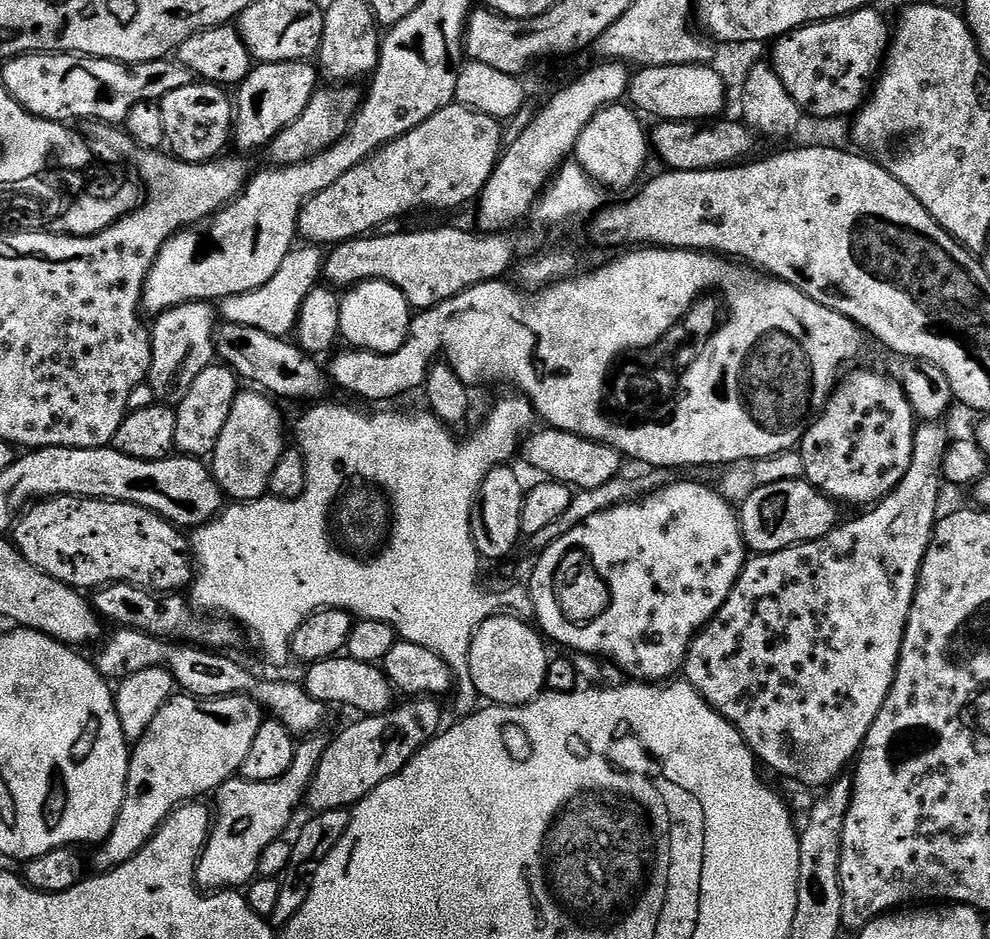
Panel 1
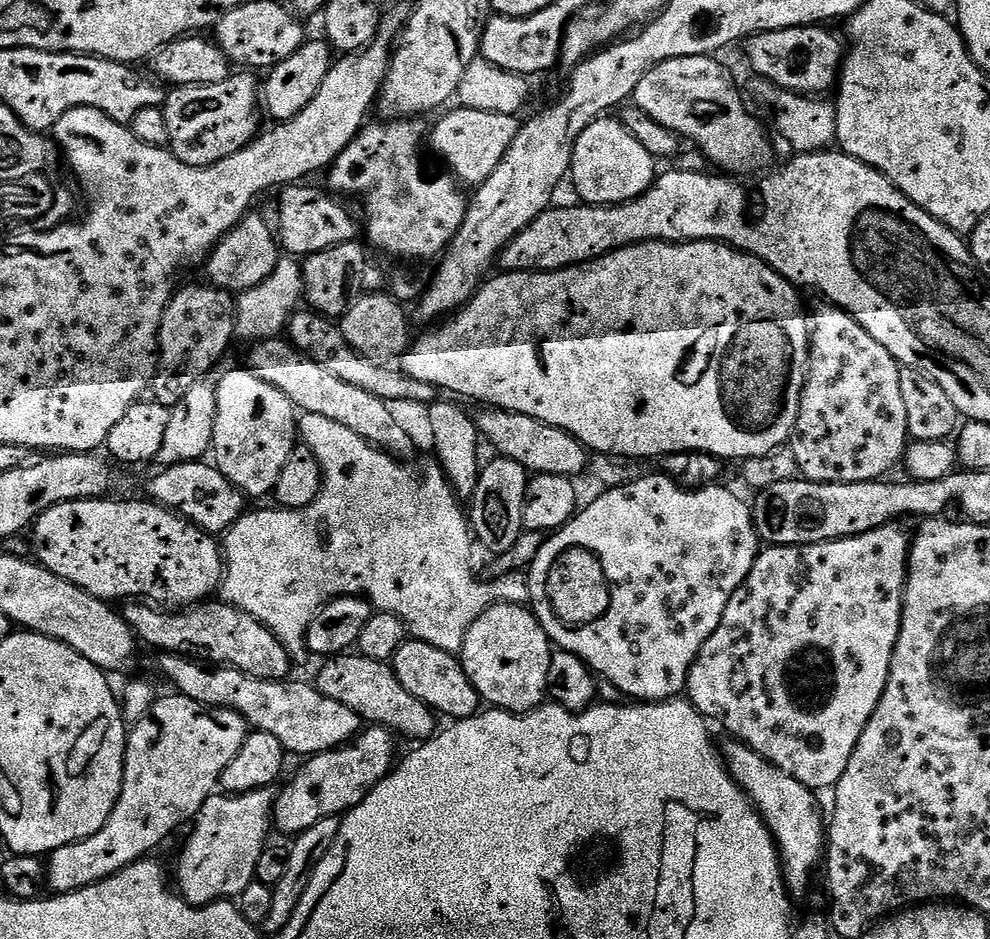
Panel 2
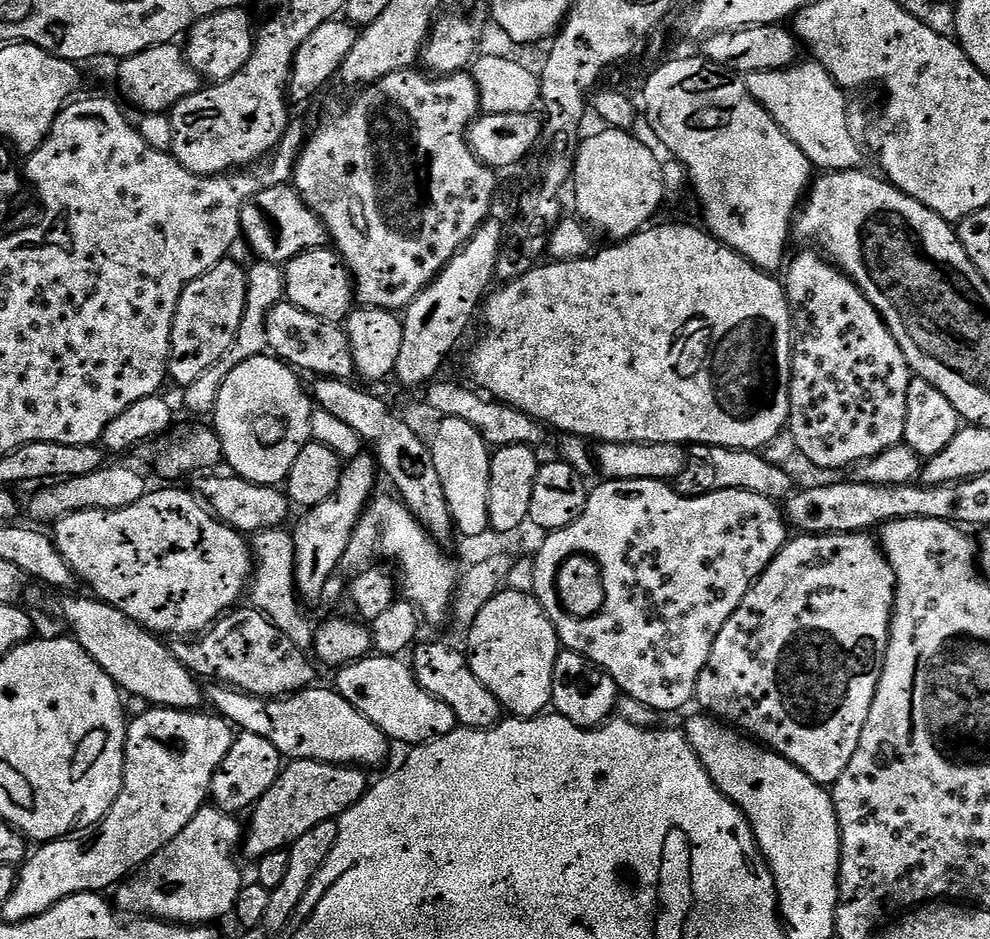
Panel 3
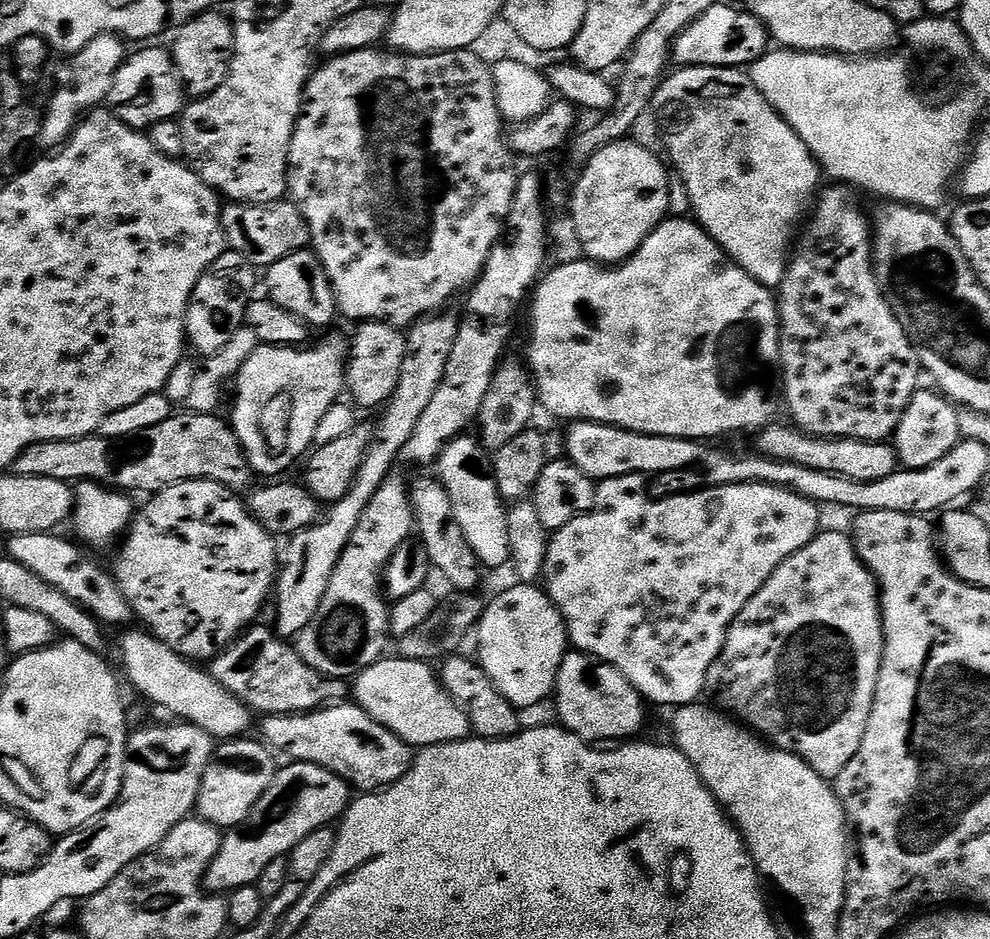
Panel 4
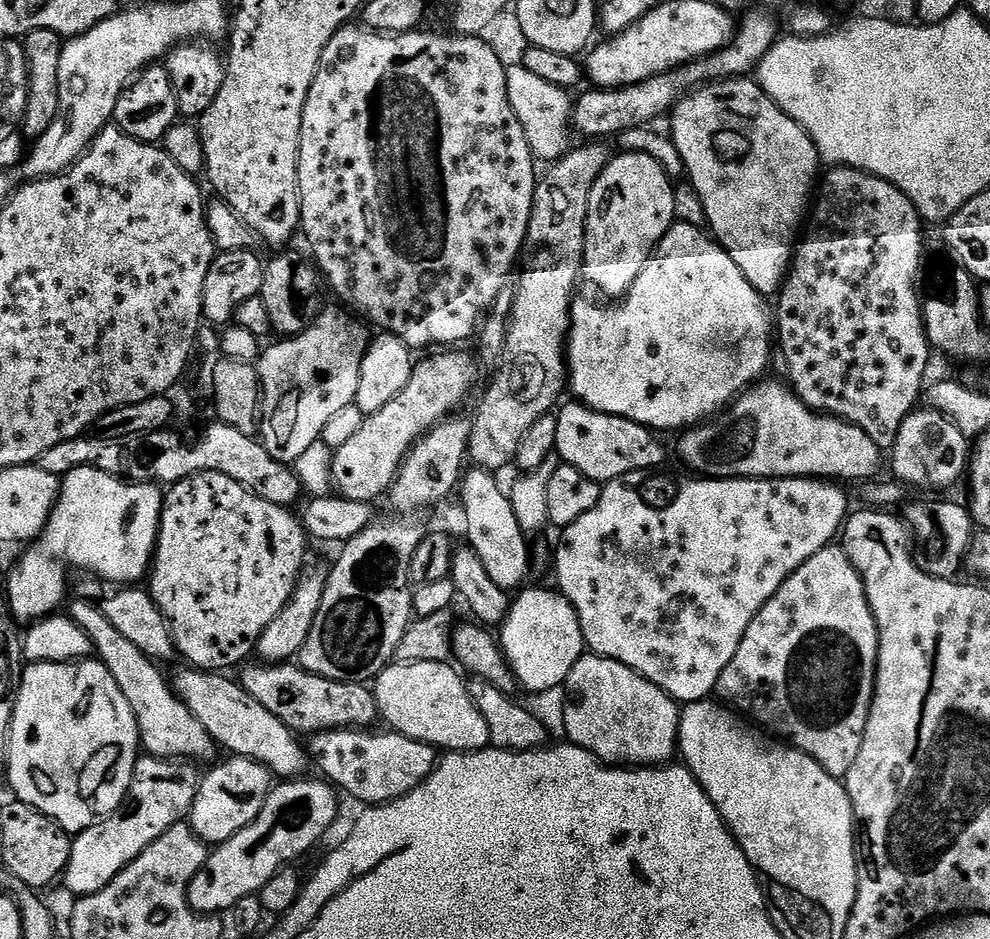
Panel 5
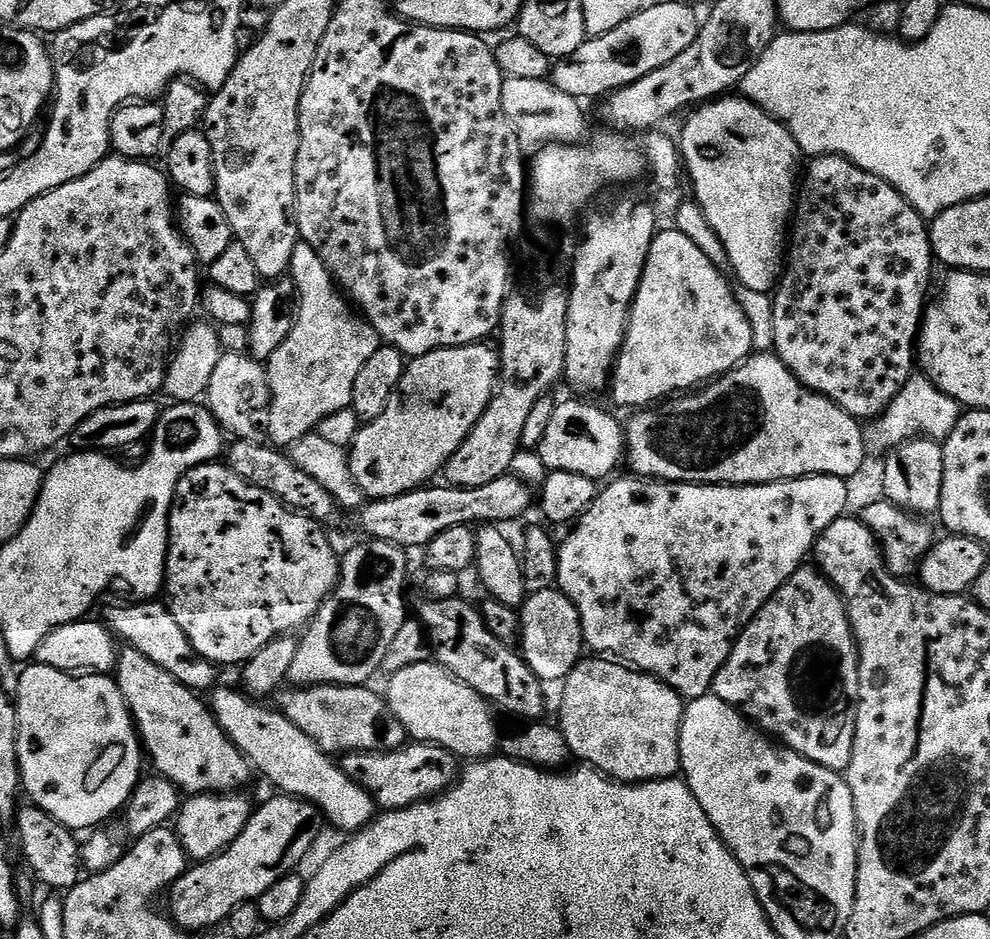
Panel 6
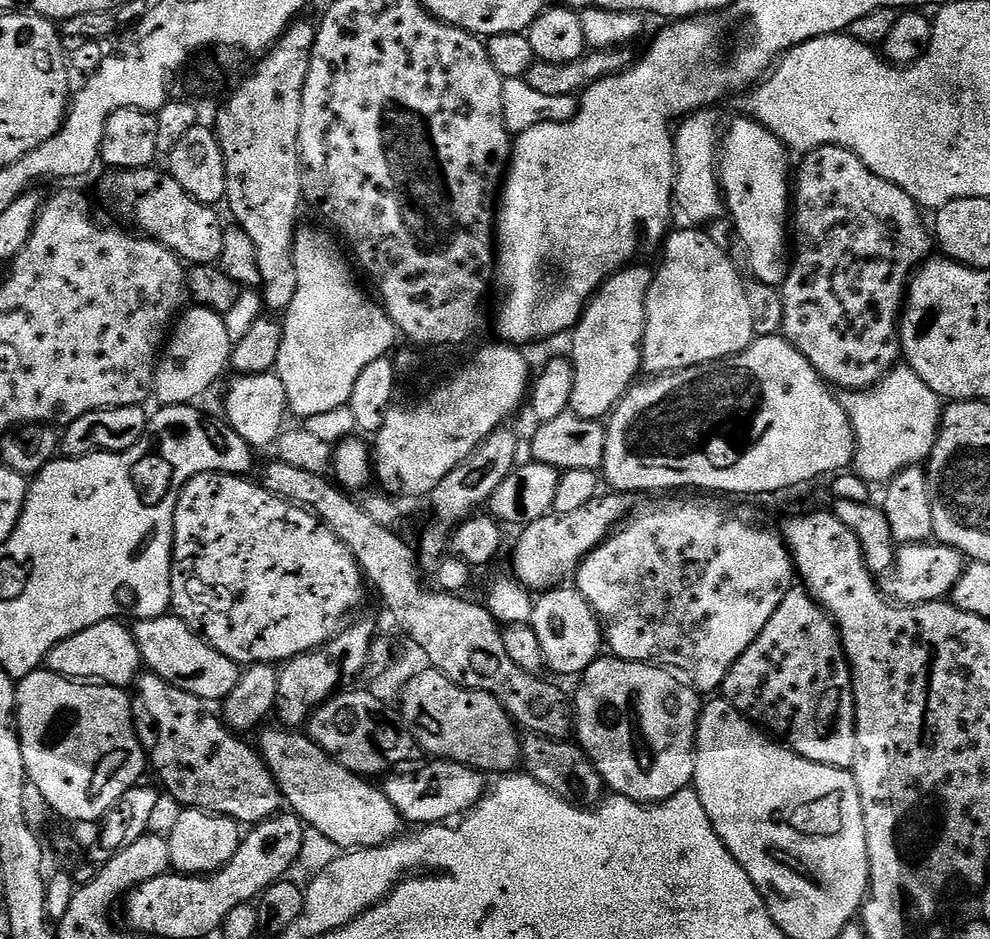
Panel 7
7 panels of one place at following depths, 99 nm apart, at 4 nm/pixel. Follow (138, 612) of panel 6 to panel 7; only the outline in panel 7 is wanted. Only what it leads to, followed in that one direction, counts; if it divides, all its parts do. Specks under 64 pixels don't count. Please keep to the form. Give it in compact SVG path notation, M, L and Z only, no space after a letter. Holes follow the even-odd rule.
M175 614L135 621L132 637L136 639L143 667L151 675L170 682L170 686L178 690L186 690L186 694L194 694L200 700L222 702L240 681L241 665L211 648L195 628L189 628L187 622Z

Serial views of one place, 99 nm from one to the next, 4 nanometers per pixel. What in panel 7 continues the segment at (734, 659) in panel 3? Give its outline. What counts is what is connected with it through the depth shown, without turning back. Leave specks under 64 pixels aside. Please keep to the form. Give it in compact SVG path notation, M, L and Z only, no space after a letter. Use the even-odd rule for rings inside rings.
M793 586L786 594L786 598L782 598L782 606L778 606L778 610L774 610L774 618L770 618L770 622L766 622L766 630L762 630L762 634L758 634L758 638L749 646L746 654L742 654L742 658L738 658L738 662L732 664L728 677L724 679L722 685L722 696L728 703L733 704L741 714L747 716L753 724L769 733L777 732L777 734L772 733L777 737L785 736L785 738L780 738L786 741L787 747L791 748L797 756L805 756L810 762L818 762L826 766L851 769L856 749L856 699L852 693L852 669L849 668L848 660L844 657L840 631L836 628L832 617L825 612L822 605L816 603L816 599L809 594L807 588Z

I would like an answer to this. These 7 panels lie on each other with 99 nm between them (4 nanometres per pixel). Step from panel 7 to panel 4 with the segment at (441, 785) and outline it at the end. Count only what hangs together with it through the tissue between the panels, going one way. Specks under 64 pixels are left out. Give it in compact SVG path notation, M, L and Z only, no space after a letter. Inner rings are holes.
M337 702L314 712L295 712L289 716L264 716L261 721L259 735L263 743L281 757L288 756L284 758L297 764L322 766L338 774L360 794L382 792L412 769L412 745L374 722L355 702Z

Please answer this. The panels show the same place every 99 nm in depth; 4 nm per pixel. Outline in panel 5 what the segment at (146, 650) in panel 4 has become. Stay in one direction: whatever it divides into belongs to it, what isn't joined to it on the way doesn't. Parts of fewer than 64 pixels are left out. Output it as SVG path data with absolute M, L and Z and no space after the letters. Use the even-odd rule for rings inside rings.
M187 670L174 678L174 691L180 701L198 718L210 738L225 753L232 756L246 756L264 765L273 777L300 778L305 775L304 767L309 767L310 760L302 744L299 744L297 733L292 732L266 706L258 706L250 694L235 679L227 680L227 675Z

